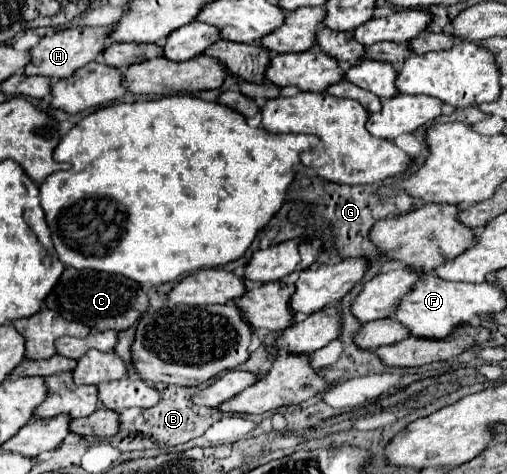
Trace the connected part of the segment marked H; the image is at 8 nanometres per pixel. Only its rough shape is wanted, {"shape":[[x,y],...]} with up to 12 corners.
{"shape":[[79,26],[31,48],[25,74],[69,78],[103,54],[111,28]]}

